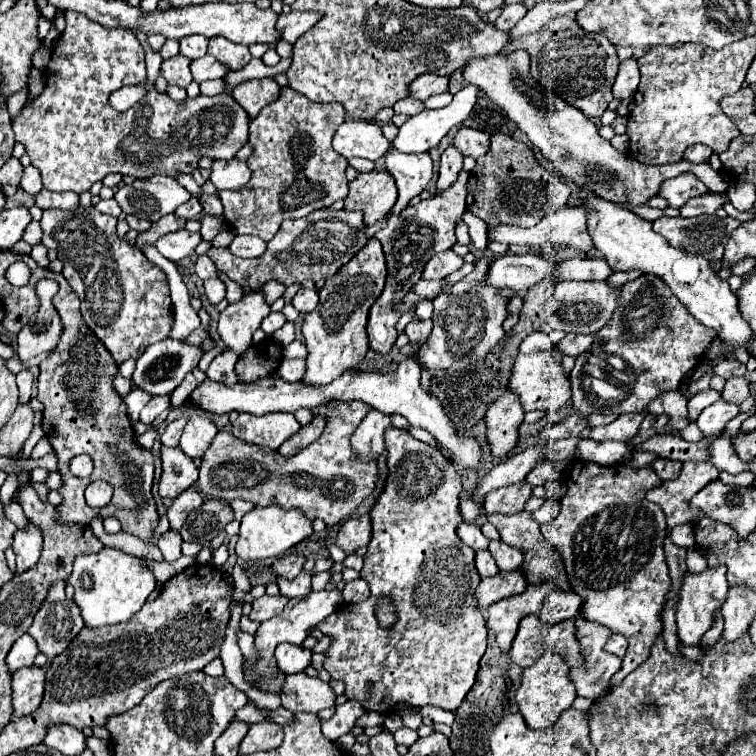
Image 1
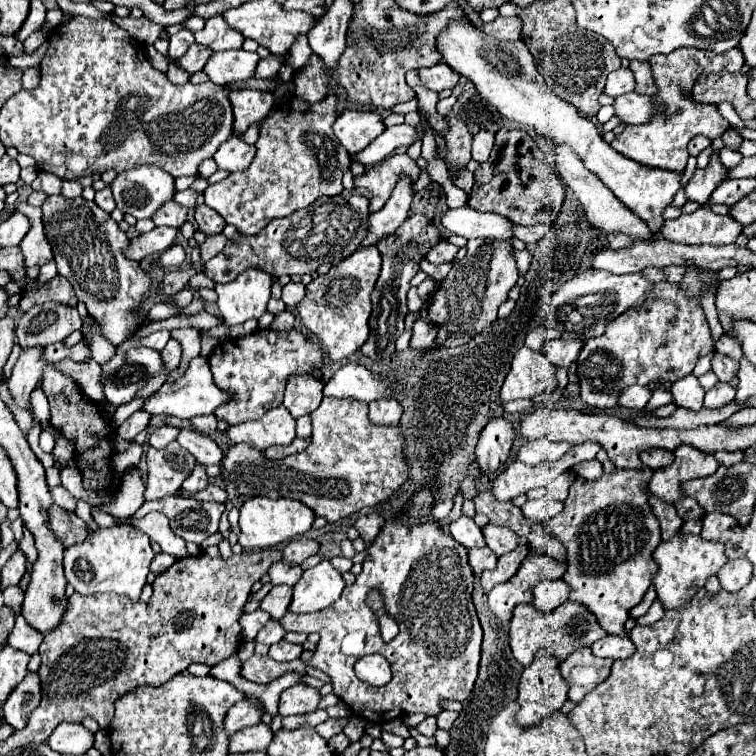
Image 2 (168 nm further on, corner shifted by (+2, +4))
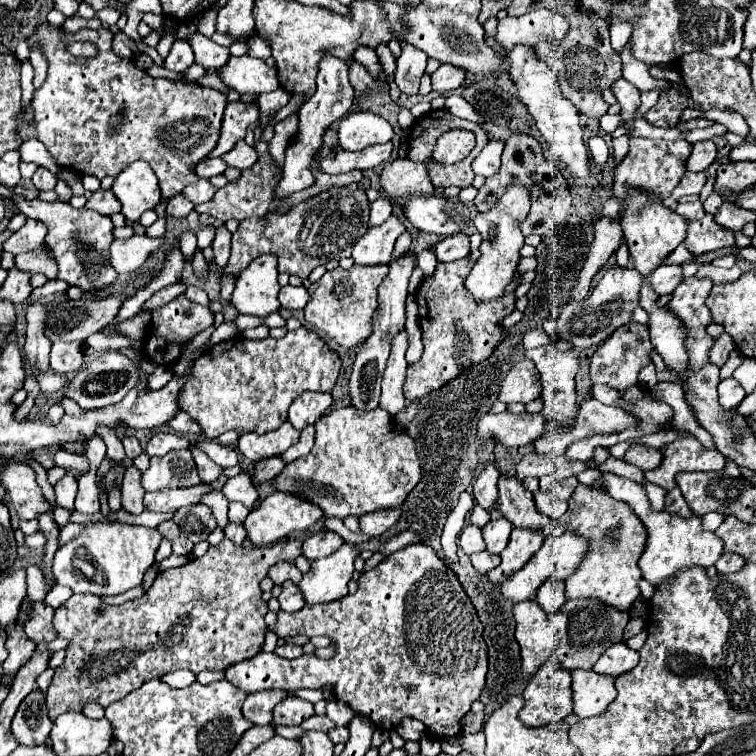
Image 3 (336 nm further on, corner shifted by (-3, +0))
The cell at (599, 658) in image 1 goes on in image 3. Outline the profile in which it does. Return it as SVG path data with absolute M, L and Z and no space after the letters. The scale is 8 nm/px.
M579 671L573 673L573 703L575 703L575 715L581 719L601 715L603 709L607 709L617 691L613 687L611 677L603 677L595 671Z

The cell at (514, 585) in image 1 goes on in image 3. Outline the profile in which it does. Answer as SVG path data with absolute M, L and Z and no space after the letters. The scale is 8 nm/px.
M513 527L511 539L509 539L505 551L499 555L501 565L487 573L489 581L501 585L511 573L519 571L537 553L537 549L541 545L543 545L543 531Z

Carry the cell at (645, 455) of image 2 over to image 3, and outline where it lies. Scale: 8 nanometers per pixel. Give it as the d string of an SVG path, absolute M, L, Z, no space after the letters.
M637 443L637 445L631 445L631 447L627 449L627 453L625 453L623 459L625 459L627 463L639 467L641 471L649 471L649 469L655 469L655 467L661 463L663 455L661 455L661 451L655 449L655 447Z

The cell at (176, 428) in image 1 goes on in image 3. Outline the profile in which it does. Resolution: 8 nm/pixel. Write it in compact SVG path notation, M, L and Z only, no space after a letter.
M157 433L151 437L151 441L145 447L145 453L149 457L163 457L169 451L177 451L177 449L187 449L191 443L185 435L177 435L177 433Z

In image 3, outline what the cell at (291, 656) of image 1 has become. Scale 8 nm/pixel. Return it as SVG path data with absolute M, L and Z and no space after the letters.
M285 643L285 645L277 647L277 649L275 649L275 653L277 653L279 657L285 657L285 659L295 659L295 657L303 655L303 649L301 649L301 645L293 645L293 643Z

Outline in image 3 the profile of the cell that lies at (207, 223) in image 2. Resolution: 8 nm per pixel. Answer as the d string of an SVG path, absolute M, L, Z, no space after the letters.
M219 227L215 231L215 239L213 239L213 253L215 253L215 265L217 267L225 267L227 259L229 259L229 247L231 247L231 233L225 227Z

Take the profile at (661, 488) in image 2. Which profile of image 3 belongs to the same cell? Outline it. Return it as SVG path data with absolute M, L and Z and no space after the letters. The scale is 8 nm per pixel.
M693 435L677 437L673 443L661 447L663 463L645 471L645 479L663 489L675 487L675 475L681 471L719 471L725 457L717 449L705 449Z

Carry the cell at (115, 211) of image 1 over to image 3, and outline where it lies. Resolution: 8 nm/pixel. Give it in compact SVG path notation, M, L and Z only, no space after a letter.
M99 189L99 191L95 191L87 199L85 207L93 209L93 211L97 211L101 215L113 215L113 213L121 211L121 203L119 203L119 199L115 199L115 195L113 195L111 189Z

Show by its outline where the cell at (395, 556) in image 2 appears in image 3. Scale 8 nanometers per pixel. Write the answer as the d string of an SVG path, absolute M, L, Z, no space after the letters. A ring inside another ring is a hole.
M407 545L401 551L387 555L373 571L375 575L359 577L359 589L355 595L345 595L335 603L305 605L297 613L277 611L277 623L273 627L275 635L279 638L325 635L337 647L337 655L333 659L323 661L309 654L303 654L297 659L285 659L273 652L260 652L247 661L231 665L225 671L225 679L245 693L263 689L283 689L291 693L297 689L331 687L337 699L347 703L355 713L369 717L379 729L391 731L401 723L401 719L413 717L427 727L431 737L445 739L459 735L461 717L469 713L471 703L479 699L487 675L487 645L483 641L483 625L475 613L473 603L459 585L455 573L427 545ZM405 649L425 649L425 661L407 653ZM427 667L445 667L445 683L441 673L435 673Z

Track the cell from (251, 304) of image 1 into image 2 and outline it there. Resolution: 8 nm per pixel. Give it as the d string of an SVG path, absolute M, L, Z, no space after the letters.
M248 269L228 285L216 285L218 309L224 325L232 327L256 319L266 311L274 279L258 269Z

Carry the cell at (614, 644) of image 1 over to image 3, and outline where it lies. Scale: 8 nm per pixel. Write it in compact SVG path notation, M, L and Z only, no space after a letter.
M615 643L601 655L601 659L595 663L593 671L599 675L617 679L619 675L629 673L637 663L639 663L637 651L629 649L625 643Z

